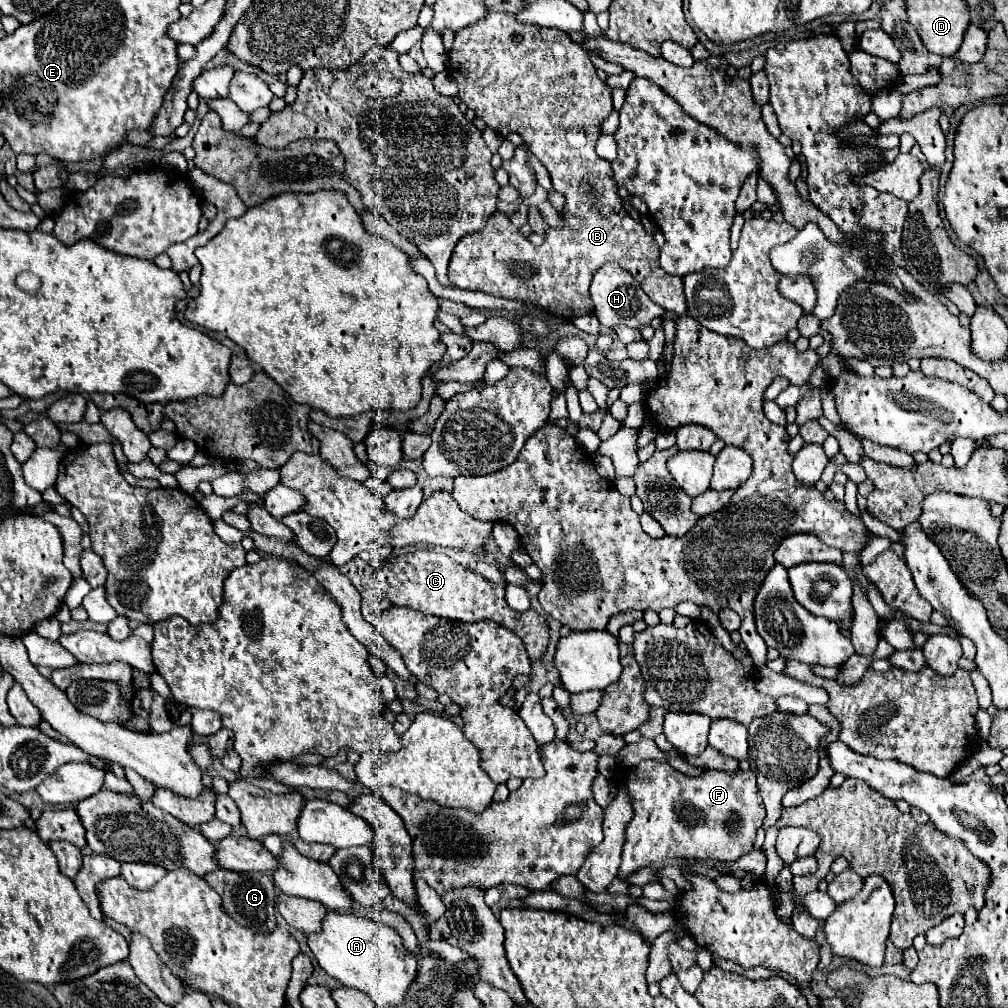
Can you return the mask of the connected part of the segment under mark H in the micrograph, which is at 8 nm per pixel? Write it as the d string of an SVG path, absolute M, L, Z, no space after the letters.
M606 263L596 271L590 285L590 295L594 301L594 313L600 321L600 327L604 329L614 329L618 325L626 325L630 329L642 329L654 317L662 317L666 313L660 305L650 301L650 297L640 289L638 281L634 281L634 277L616 263Z

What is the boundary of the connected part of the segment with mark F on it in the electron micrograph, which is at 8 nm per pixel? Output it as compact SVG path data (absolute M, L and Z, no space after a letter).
M646 759L636 767L624 767L620 785L628 791L634 809L618 869L622 881L666 857L736 861L752 851L756 831L766 817L752 771L706 771L702 777L688 777L668 763Z

